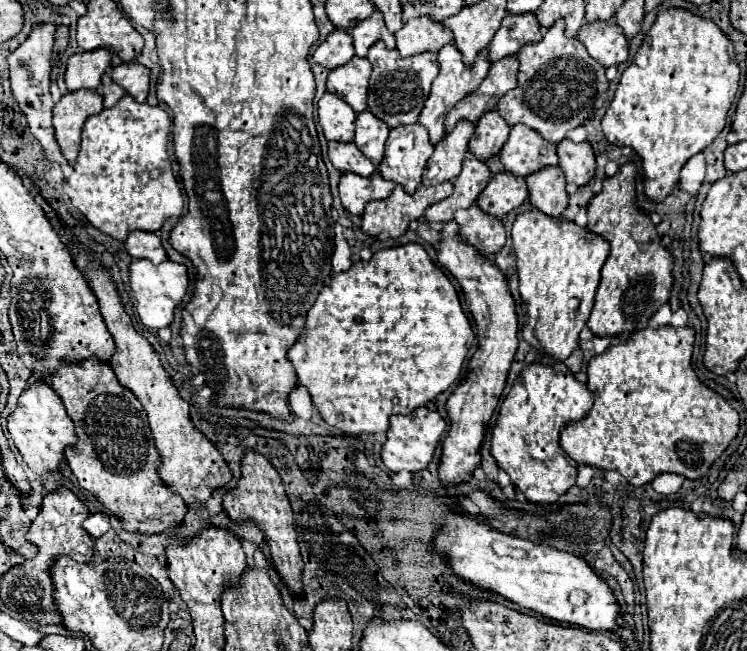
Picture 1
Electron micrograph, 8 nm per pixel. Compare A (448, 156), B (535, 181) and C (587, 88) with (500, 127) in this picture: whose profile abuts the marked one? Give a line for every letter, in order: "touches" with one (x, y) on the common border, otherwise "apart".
A: touches (470, 138)
B: apart
C: touches (502, 117)

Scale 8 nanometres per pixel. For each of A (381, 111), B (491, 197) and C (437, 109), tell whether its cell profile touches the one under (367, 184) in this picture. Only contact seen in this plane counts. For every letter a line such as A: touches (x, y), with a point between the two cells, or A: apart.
A: apart
B: apart
C: apart

